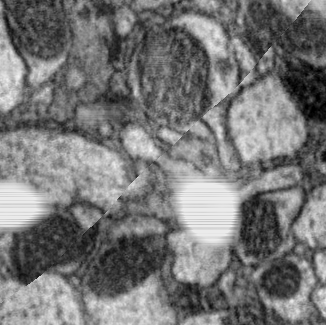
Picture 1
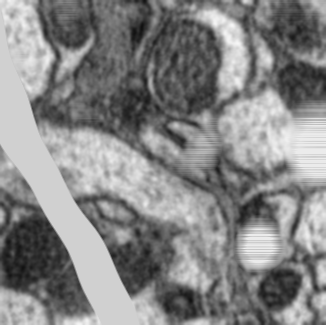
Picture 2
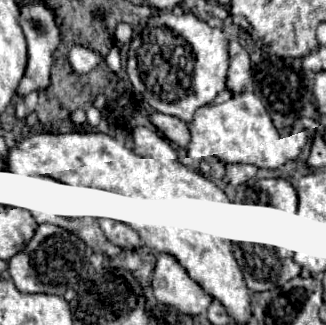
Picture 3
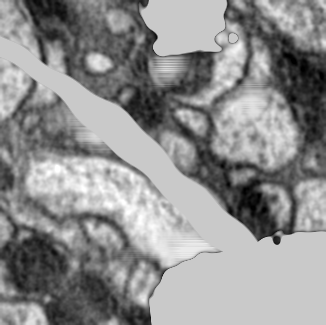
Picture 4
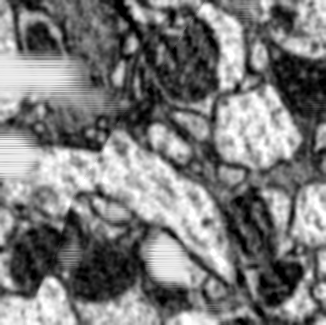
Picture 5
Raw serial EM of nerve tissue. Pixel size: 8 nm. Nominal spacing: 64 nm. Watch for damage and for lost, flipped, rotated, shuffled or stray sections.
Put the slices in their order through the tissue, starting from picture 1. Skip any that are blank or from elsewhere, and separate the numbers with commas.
1, 2, 5, 3, 4

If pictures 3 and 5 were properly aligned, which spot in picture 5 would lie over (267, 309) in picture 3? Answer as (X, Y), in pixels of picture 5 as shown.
(261, 288)

